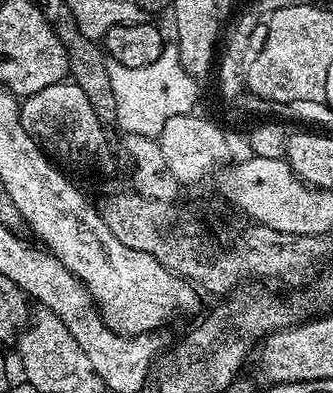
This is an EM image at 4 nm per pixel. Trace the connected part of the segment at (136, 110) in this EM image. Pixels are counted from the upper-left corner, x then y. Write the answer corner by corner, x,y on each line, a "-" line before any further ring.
166,45
165,51
155,60
155,64
147,64
143,68
123,68
123,64
107,61
107,73
111,78
112,91
118,104
118,127
125,134
138,134
148,138
157,138
163,124
171,120
171,116
188,114
197,102
198,79
184,70
176,45

